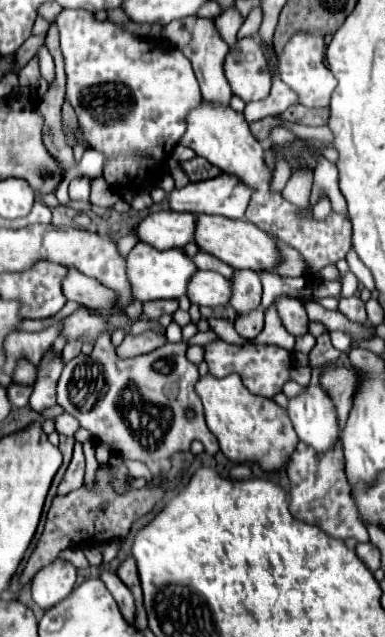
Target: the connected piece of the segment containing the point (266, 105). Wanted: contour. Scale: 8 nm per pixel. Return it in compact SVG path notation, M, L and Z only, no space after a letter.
M275 71L275 79L273 79L273 87L271 87L269 97L263 99L263 101L257 101L257 103L247 103L243 115L245 115L247 123L255 123L263 117L279 115L295 103L297 103L297 95L279 79L279 75Z

